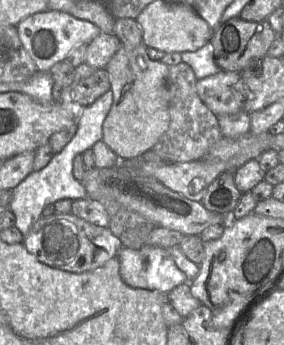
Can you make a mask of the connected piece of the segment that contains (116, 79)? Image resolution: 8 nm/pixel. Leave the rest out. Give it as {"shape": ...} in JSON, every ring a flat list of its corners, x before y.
{"shape":[[142,43,128,50,121,46,105,67,113,93,113,103,103,122,102,141,120,160,134,159,151,150,168,130,167,78,169,66,151,60]]}

